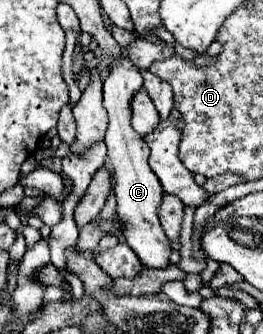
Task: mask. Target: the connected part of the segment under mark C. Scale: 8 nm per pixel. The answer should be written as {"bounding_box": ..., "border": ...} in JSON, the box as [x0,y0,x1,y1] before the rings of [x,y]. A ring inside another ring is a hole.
{"bounding_box":[104,58,172,268],"border":[[[124,58],[120,64],[116,64],[108,78],[104,80],[104,108],[108,110],[108,128],[106,128],[106,146],[108,146],[108,166],[114,172],[116,180],[116,218],[120,224],[120,232],[126,240],[126,244],[136,252],[144,268],[165,268],[169,263],[172,246],[166,234],[162,234],[162,224],[158,218],[158,206],[162,204],[164,190],[156,178],[156,174],[148,166],[148,154],[150,148],[146,146],[144,138],[134,132],[132,128],[132,110],[130,102],[134,94],[142,88],[142,76],[138,68]]]}

